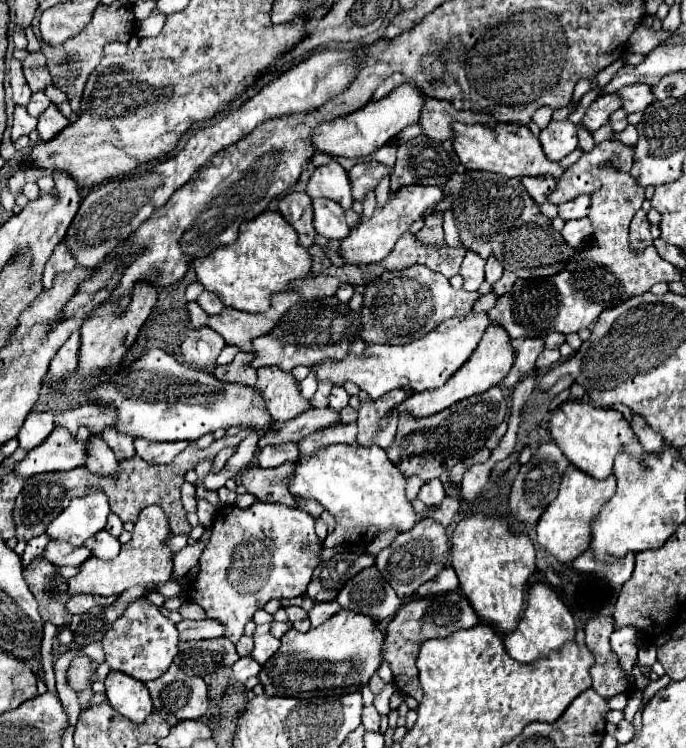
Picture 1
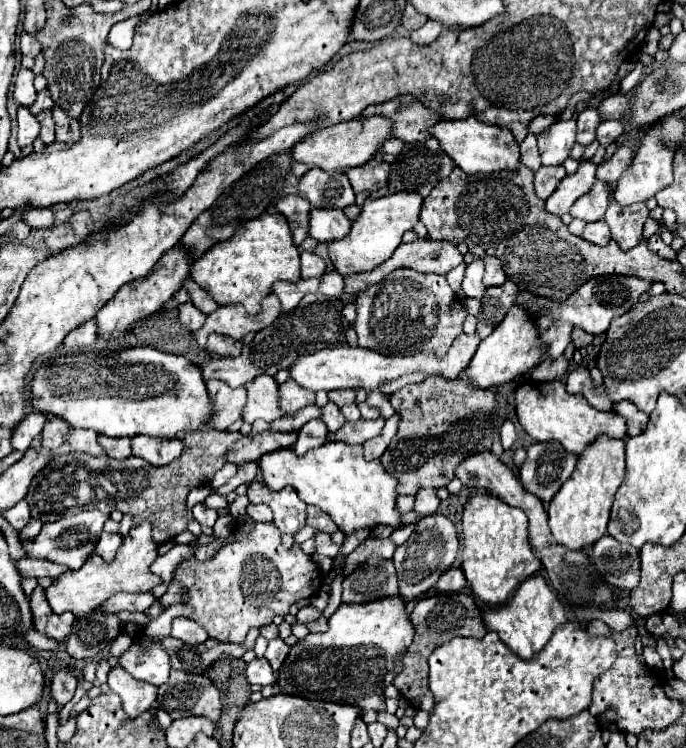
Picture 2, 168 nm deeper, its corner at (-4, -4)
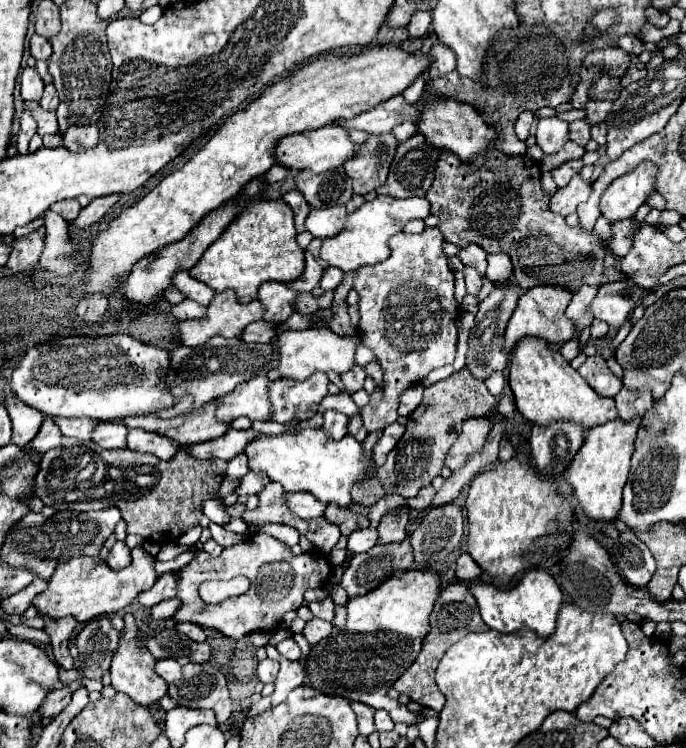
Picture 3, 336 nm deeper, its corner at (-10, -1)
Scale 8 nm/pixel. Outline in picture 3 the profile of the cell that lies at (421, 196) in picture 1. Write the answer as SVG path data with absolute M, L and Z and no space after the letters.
M377 195L373 201L363 203L355 213L347 217L347 229L339 235L323 241L321 259L333 267L343 271L357 271L365 265L375 265L385 261L391 255L389 239L403 231L403 227L413 219L429 217L429 203L425 197L409 197L409 199L393 199L387 195Z

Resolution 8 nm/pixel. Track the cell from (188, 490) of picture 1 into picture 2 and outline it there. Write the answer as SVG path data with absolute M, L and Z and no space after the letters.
M195 504L193 506L193 516L195 516L195 520L197 522L201 522L203 526L213 526L215 524L215 520L217 520L217 512L215 510L211 510L211 508L207 508L205 504Z

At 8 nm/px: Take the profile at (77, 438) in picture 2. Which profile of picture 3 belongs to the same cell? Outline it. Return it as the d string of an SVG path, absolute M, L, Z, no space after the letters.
M55 419L61 433L65 437L77 437L77 439L91 439L91 431L95 429L95 421L91 419Z

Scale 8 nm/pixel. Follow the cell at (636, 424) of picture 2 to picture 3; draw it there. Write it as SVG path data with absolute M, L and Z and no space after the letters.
M621 389L615 395L615 403L617 403L619 417L623 421L641 419L653 407L653 399L651 399L651 393L649 391L629 391L629 389Z

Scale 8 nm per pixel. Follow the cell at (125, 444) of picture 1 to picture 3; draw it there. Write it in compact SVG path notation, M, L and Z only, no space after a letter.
M99 423L93 433L93 441L103 449L125 449L129 429L123 423Z

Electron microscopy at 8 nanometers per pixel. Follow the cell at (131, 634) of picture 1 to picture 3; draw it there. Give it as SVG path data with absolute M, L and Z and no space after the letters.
M159 659L155 663L155 673L163 677L167 683L173 683L181 675L181 665L175 659Z

